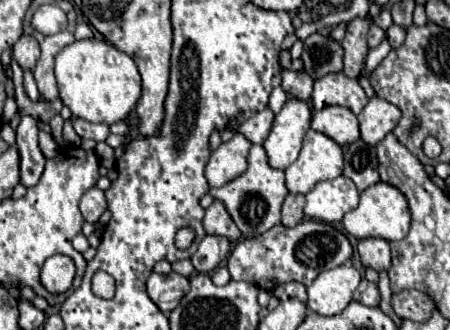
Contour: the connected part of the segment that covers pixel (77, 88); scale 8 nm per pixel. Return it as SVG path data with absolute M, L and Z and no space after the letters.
M82 39L70 43L56 55L56 81L62 103L74 117L90 123L112 125L124 121L140 97L140 73L132 57L102 39Z

